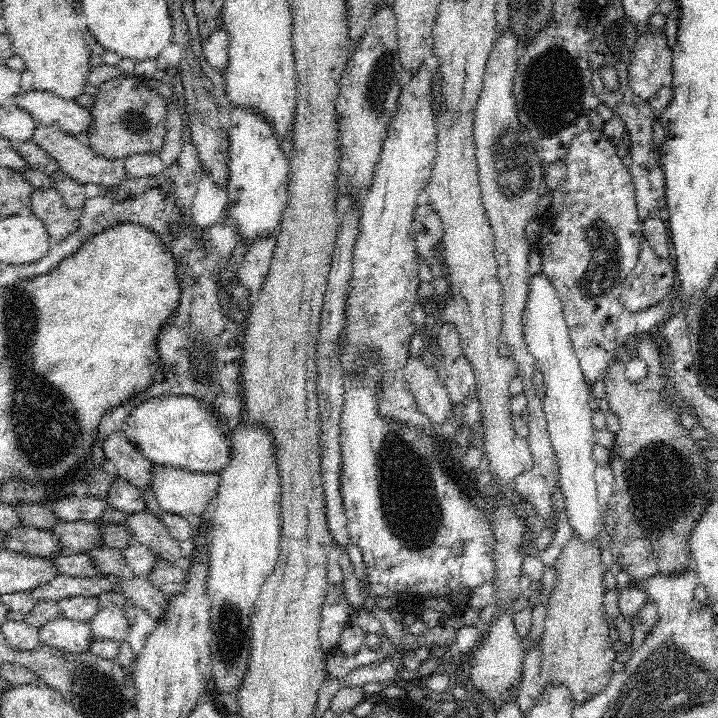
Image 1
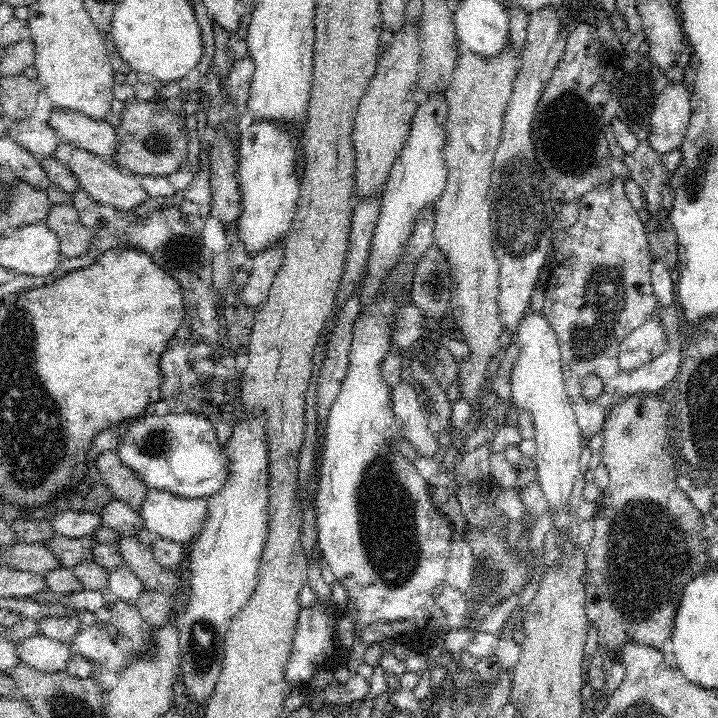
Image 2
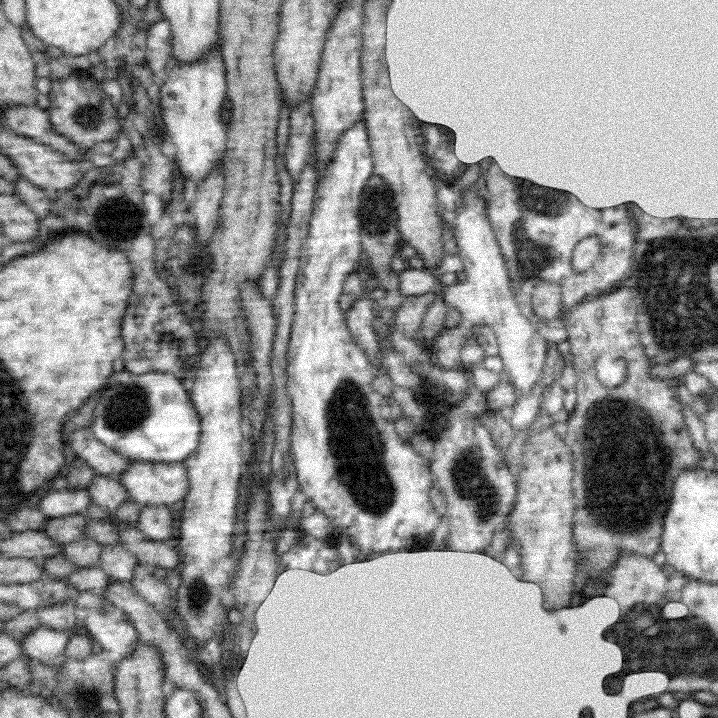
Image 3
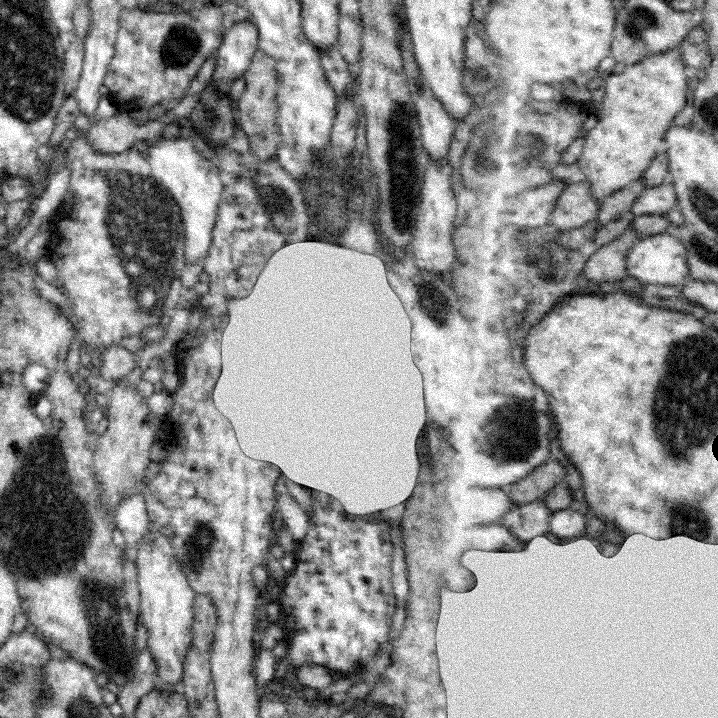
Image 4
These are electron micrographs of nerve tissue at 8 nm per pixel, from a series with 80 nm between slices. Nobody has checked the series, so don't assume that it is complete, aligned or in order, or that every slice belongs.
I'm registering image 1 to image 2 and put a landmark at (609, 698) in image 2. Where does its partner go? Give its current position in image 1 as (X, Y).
(639, 640)

